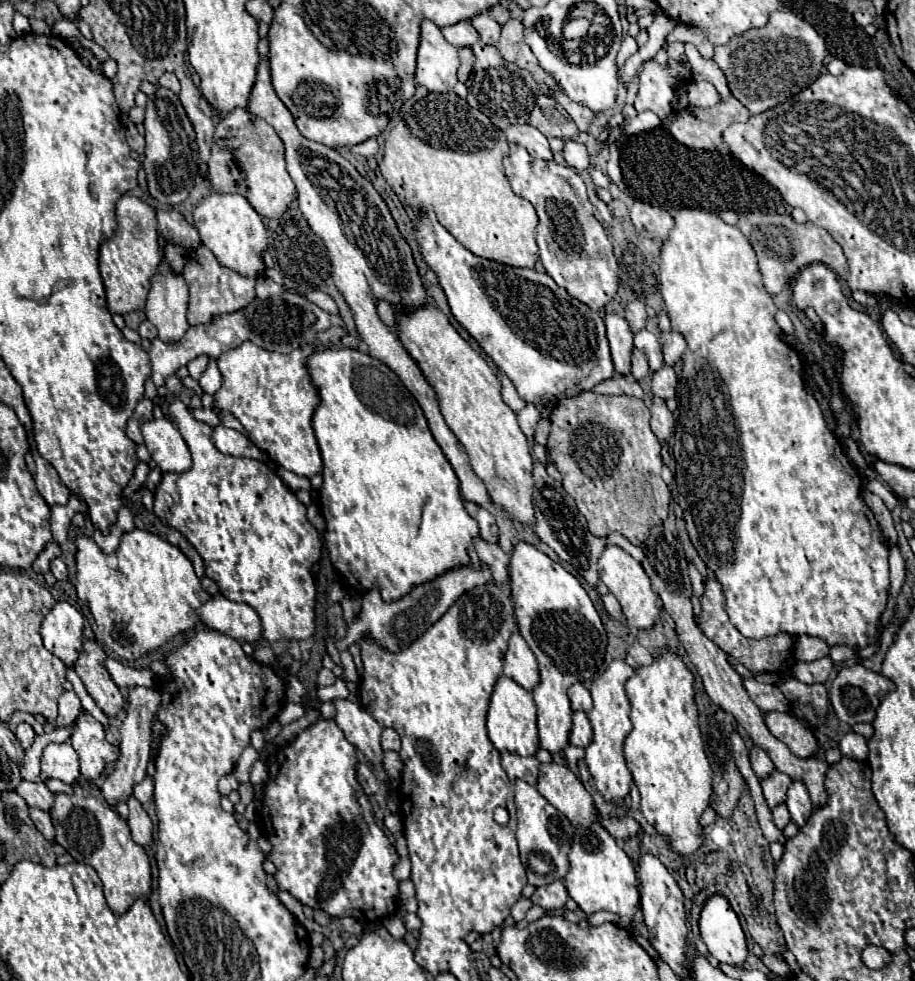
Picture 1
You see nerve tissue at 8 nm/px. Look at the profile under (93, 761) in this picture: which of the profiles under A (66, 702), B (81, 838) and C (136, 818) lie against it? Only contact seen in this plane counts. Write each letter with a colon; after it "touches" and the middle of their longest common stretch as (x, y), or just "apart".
A: touches (77, 717)
B: touches (88, 780)
C: apart

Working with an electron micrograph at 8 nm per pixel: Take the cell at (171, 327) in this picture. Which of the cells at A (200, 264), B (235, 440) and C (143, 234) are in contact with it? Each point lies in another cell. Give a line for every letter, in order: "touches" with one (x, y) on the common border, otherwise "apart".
A: touches (188, 298)
B: apart
C: touches (150, 285)

